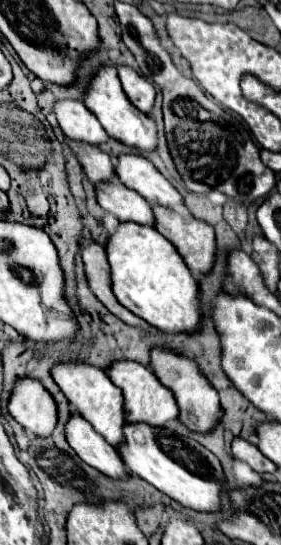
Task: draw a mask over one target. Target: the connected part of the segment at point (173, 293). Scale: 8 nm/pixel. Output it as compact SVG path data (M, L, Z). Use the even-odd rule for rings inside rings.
M119 222L117 230L105 242L105 252L111 268L113 294L127 310L165 332L193 334L201 328L199 286L173 244L155 228Z

